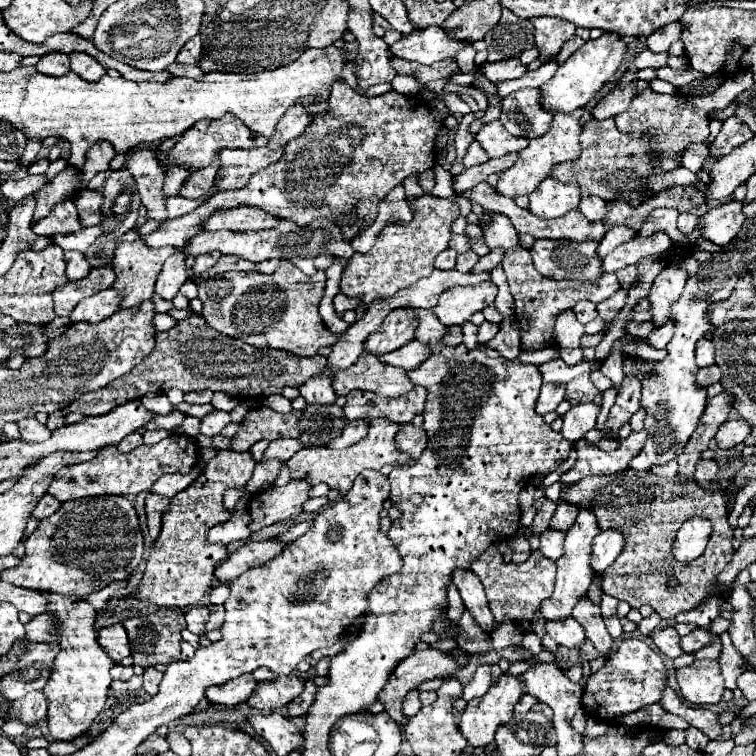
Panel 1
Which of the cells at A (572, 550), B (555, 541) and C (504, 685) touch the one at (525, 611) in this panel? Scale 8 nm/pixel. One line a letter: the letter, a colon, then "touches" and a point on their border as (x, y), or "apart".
A: touches (552, 589)
B: touches (545, 555)
C: apart

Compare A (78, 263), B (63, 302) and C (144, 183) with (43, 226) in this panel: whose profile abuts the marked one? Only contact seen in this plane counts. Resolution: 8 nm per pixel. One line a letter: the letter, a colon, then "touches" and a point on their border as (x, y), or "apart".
A: apart
B: apart
C: apart

